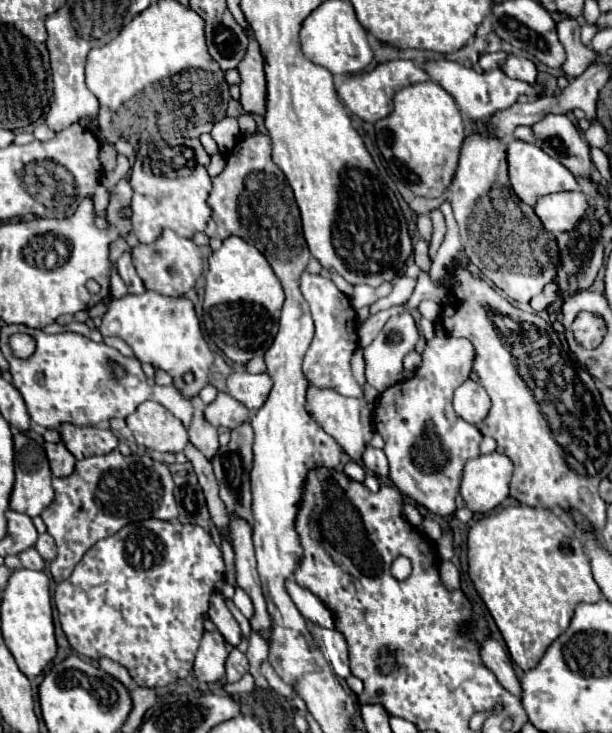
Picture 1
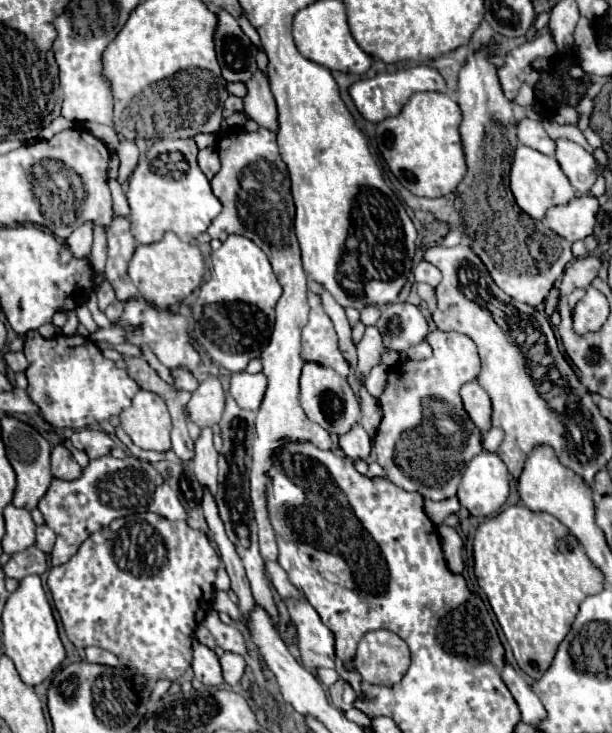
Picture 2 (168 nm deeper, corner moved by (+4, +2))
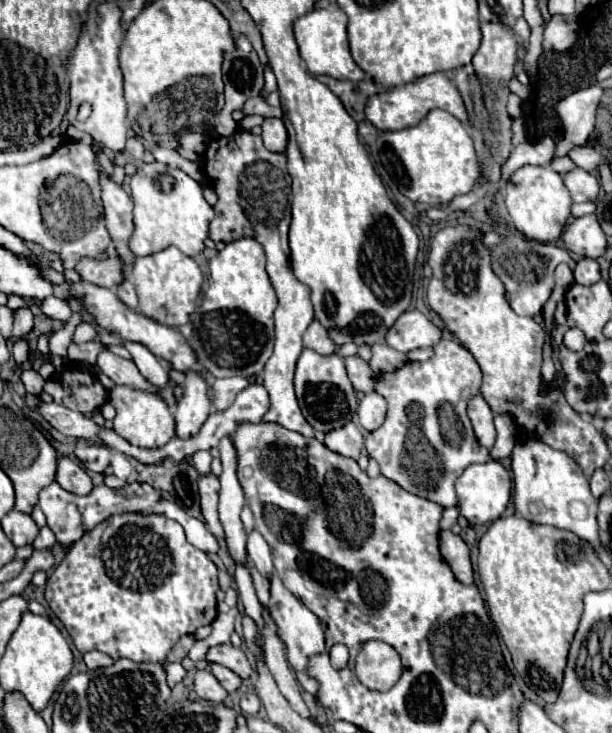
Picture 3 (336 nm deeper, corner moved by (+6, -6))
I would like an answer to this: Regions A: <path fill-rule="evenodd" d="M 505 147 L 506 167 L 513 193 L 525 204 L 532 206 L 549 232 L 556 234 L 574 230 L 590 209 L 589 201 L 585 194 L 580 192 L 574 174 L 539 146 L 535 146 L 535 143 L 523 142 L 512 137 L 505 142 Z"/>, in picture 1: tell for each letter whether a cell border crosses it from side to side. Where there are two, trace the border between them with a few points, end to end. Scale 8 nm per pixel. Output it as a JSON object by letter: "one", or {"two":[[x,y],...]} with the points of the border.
{"A":{"two":[[579,191],[562,190],[542,194],[532,206]]}}

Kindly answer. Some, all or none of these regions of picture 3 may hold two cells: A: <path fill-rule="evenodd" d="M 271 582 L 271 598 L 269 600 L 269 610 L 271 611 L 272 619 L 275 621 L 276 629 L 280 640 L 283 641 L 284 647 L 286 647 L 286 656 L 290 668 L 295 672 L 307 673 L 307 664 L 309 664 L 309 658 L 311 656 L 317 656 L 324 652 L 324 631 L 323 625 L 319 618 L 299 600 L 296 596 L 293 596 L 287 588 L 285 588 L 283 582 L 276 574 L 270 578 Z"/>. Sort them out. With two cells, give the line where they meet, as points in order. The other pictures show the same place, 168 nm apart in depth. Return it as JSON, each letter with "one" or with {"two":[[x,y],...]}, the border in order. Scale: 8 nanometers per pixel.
{"A":"one"}

